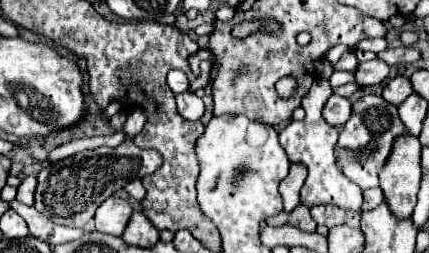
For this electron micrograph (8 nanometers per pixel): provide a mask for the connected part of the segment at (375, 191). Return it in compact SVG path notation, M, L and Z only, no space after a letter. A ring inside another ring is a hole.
M371 188L371 190L365 190L365 200L363 200L363 210L373 210L377 208L385 198L383 198L383 192L381 188Z

